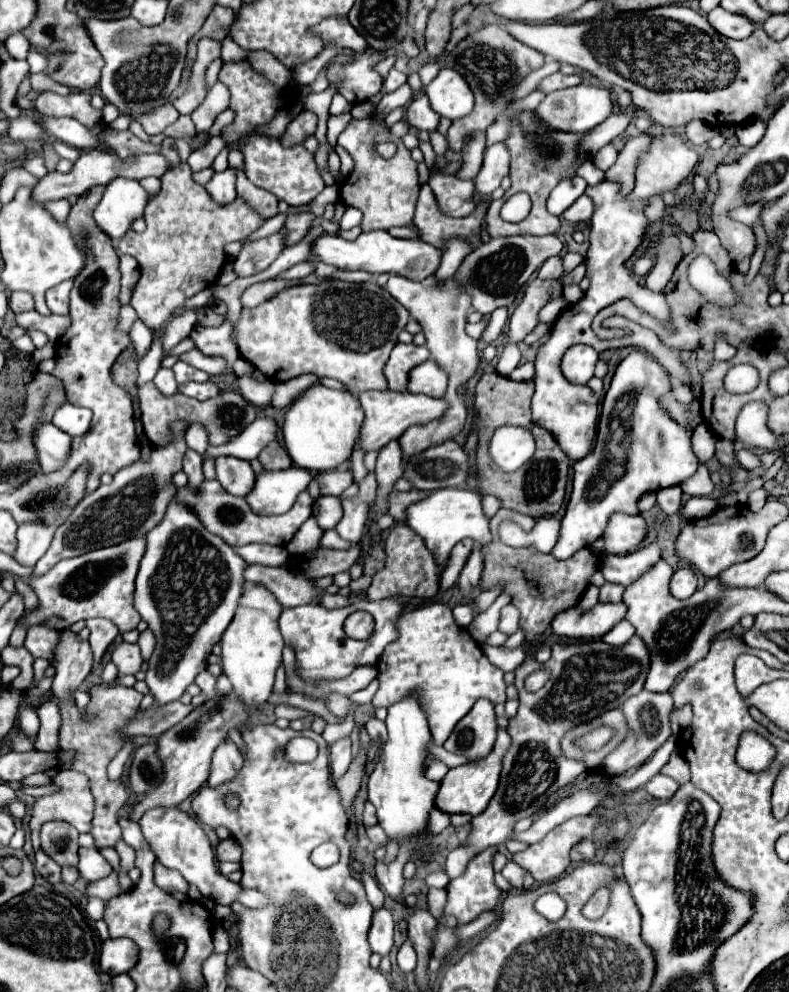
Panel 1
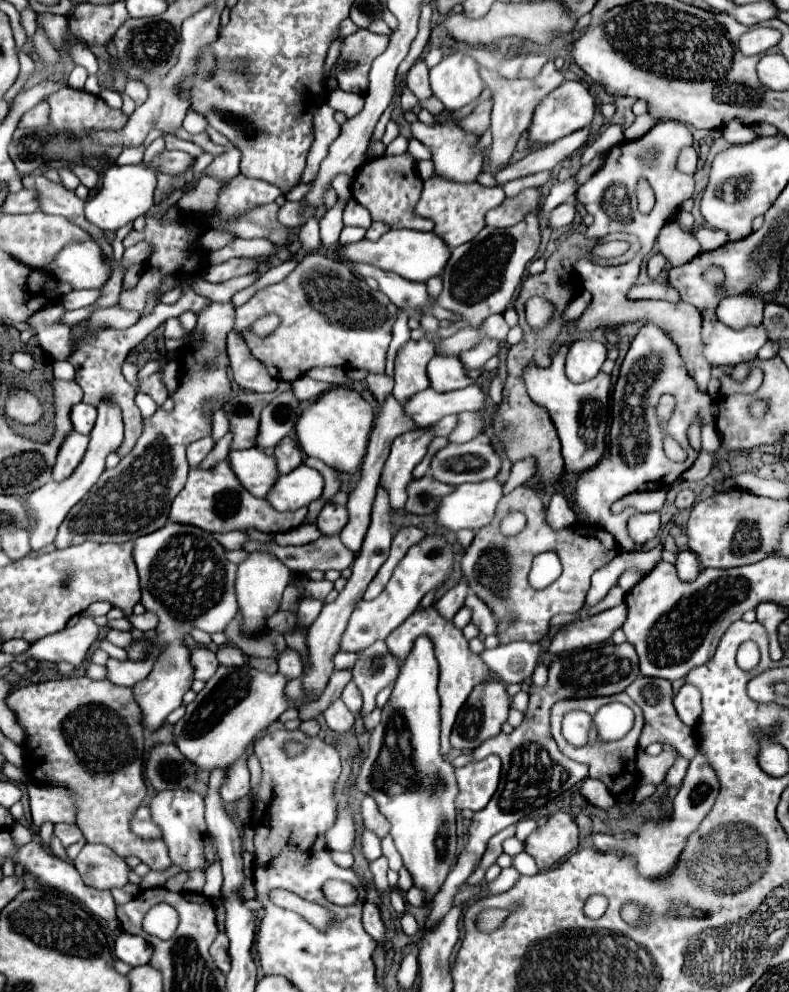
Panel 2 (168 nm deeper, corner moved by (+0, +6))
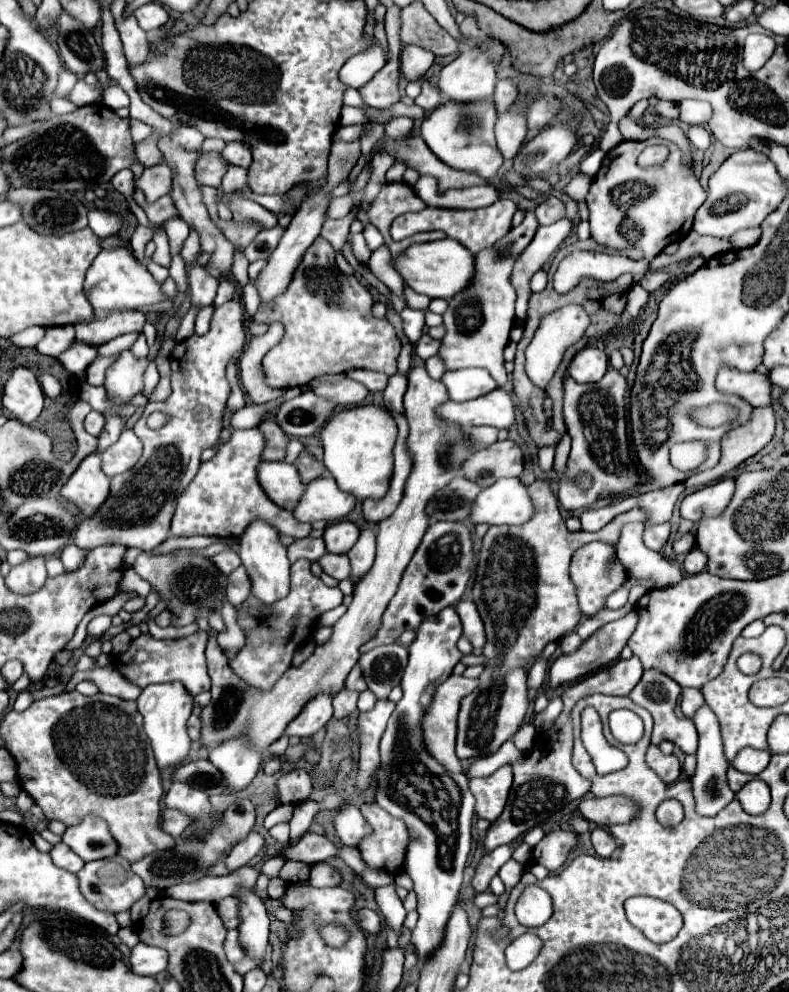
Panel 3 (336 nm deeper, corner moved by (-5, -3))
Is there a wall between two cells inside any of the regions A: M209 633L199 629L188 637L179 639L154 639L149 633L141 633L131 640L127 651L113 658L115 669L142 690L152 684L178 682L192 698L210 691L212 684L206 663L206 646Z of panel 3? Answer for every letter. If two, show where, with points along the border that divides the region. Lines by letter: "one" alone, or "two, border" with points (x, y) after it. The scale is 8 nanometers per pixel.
A: one

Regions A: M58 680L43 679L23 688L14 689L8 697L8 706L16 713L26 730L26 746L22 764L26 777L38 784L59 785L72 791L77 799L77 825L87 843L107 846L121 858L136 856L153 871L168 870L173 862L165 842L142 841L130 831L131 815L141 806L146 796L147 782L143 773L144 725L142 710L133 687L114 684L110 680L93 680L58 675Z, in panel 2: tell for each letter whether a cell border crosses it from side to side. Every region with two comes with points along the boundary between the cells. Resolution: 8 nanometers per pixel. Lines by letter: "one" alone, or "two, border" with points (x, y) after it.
A: one

